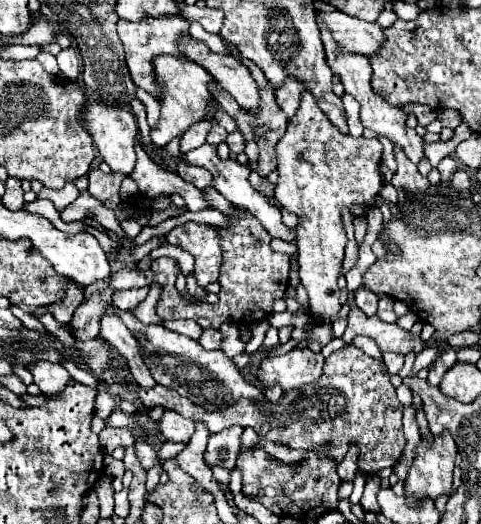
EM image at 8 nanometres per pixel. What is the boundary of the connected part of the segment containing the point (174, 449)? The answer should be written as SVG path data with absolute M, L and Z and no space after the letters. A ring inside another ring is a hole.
M163 443L161 445L161 449L159 449L159 459L173 459L177 453L181 453L185 449L185 445L181 445L181 443Z

